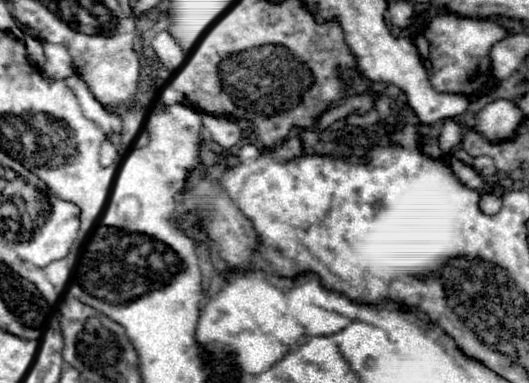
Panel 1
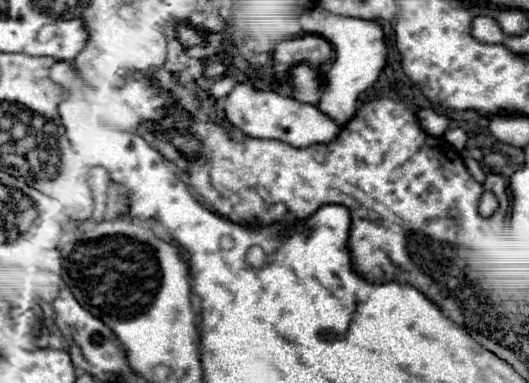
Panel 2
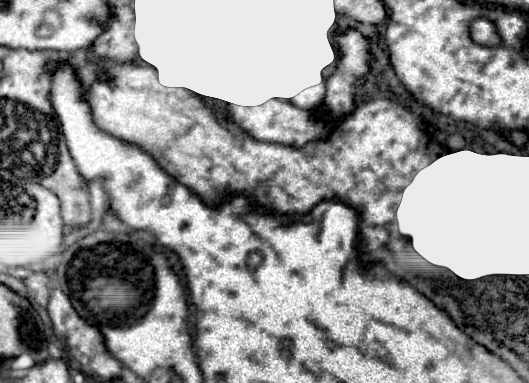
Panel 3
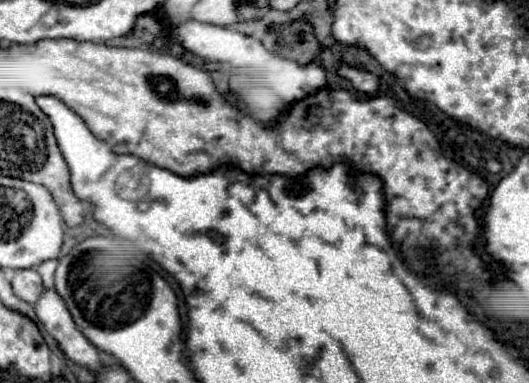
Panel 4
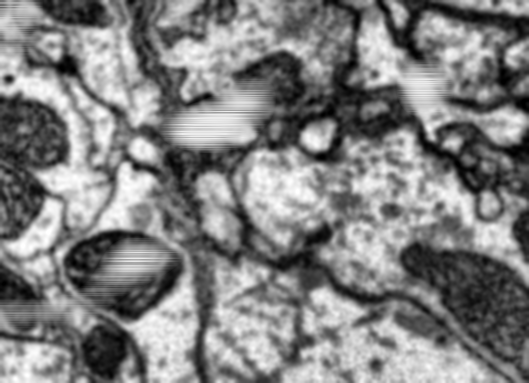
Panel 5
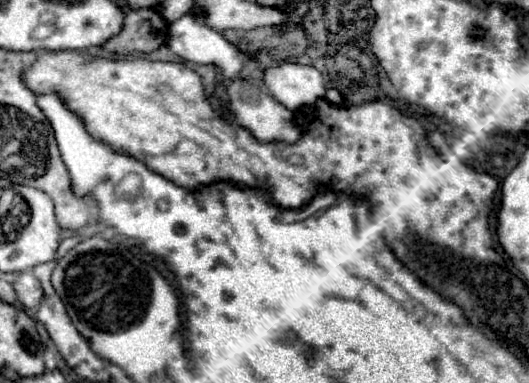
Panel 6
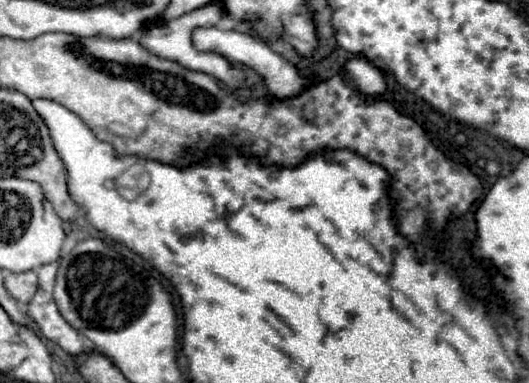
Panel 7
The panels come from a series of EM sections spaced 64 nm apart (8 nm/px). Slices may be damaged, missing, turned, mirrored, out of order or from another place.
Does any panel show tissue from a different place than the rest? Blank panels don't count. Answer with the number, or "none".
none

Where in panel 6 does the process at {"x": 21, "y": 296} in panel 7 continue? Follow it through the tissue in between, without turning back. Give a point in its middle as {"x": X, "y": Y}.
{"x": 28, "y": 289}

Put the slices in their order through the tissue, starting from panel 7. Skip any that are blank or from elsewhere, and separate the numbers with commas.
7, 4, 6, 3, 2, 5, 1

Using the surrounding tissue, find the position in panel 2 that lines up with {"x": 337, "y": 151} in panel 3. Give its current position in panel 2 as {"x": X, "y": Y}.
{"x": 339, "y": 147}

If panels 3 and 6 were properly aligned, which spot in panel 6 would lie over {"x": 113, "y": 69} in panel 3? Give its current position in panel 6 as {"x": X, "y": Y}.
{"x": 109, "y": 73}

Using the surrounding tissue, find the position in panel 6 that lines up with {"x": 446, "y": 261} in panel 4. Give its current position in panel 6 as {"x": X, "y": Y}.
{"x": 450, "y": 257}

